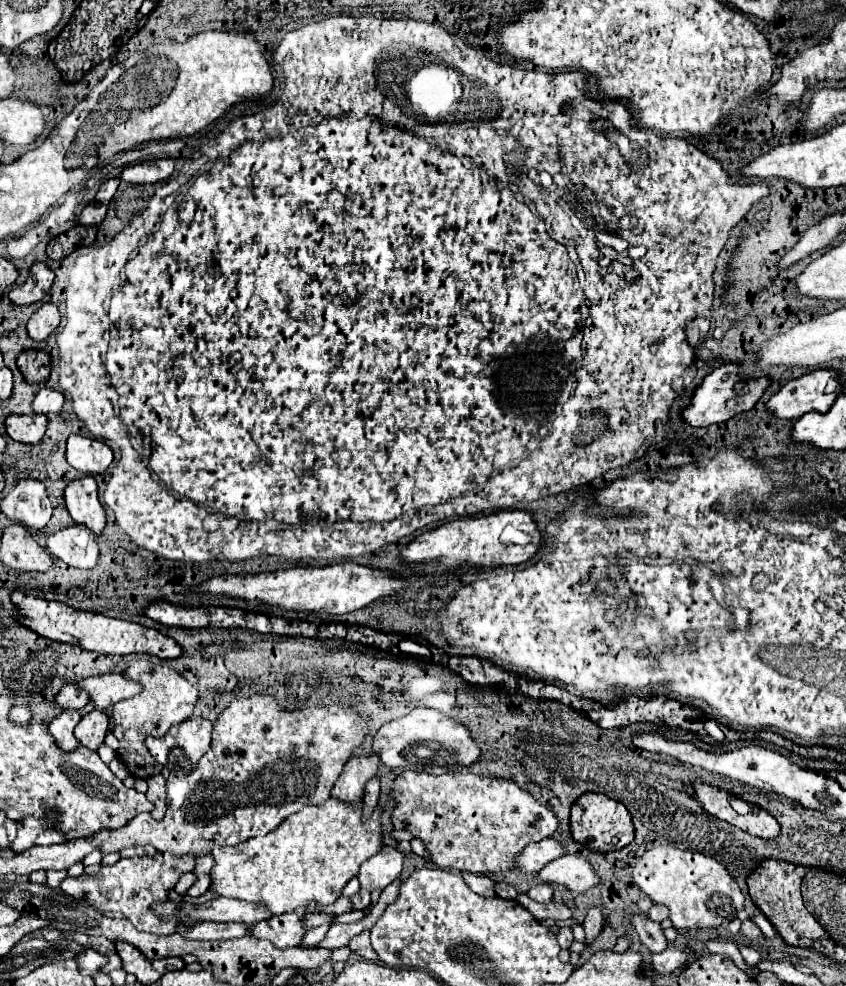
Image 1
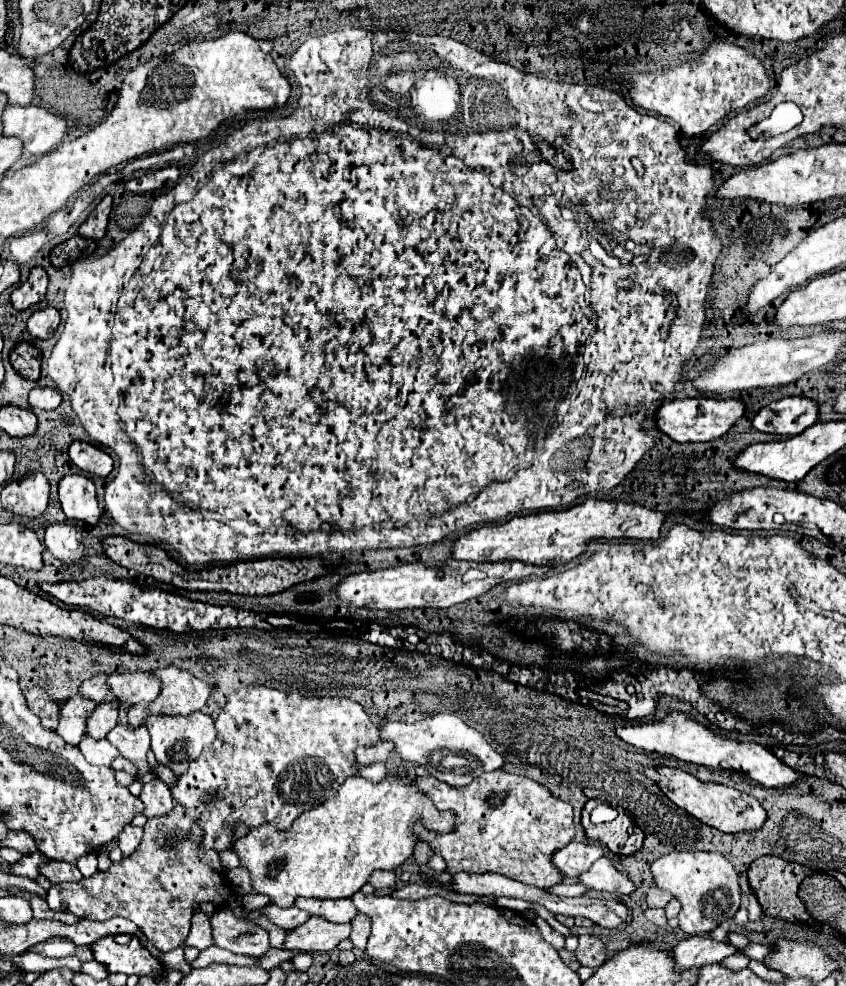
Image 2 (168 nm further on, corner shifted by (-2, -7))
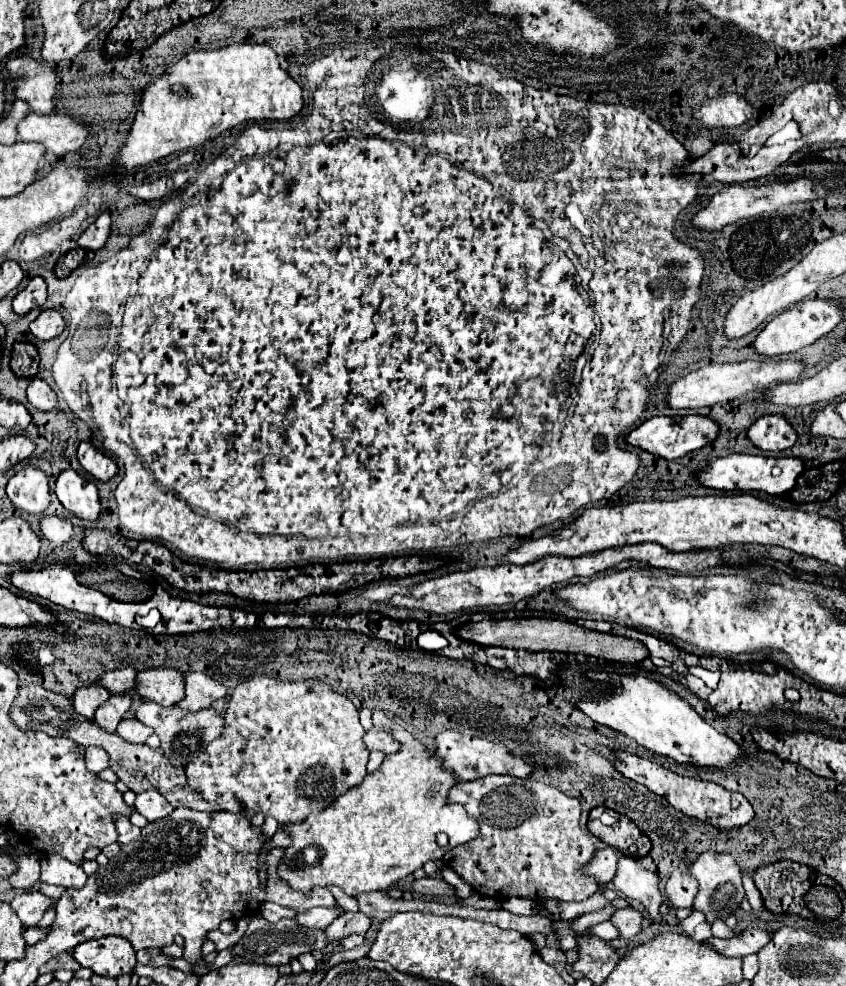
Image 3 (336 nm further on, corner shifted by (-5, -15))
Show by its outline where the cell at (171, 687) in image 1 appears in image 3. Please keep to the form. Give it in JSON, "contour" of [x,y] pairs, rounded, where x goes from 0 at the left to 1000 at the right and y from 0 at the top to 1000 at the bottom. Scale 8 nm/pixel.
{"contour":[[[223,682],[219,686],[219,708],[212,712],[214,718],[235,720],[252,714],[257,708],[266,708],[268,698],[240,682]]]}

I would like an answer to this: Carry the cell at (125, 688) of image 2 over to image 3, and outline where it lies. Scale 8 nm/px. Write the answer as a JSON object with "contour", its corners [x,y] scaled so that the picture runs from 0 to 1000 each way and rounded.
{"contour":[[[178,677],[162,684],[164,694],[160,702],[171,710],[181,710],[190,716],[204,716],[219,704],[219,684],[207,677]]]}

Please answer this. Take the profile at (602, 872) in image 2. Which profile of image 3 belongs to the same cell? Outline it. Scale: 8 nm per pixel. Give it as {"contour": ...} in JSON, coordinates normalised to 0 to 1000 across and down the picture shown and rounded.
{"contour":[[[734,868],[729,888],[720,899],[743,913],[755,913],[767,925],[770,935],[781,937],[779,919],[784,917],[786,909],[779,901],[779,888],[774,884],[758,880],[751,870]]]}

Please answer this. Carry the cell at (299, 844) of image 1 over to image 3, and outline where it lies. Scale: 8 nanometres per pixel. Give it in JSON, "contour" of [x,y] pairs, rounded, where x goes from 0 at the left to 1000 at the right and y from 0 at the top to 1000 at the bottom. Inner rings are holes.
{"contour":[[[441,720],[441,736],[460,738],[467,748],[474,753],[474,759],[467,765],[455,767],[448,781],[434,785],[429,793],[405,807],[401,807],[391,817],[387,817],[379,826],[370,826],[361,830],[356,836],[339,836],[337,842],[344,846],[346,856],[337,860],[337,874],[330,878],[330,888],[342,895],[346,903],[365,907],[372,899],[398,897],[413,909],[436,905],[436,903],[455,903],[474,890],[481,890],[493,880],[500,880],[507,872],[524,870],[535,858],[550,856],[566,848],[566,836],[550,824],[545,815],[531,815],[528,803],[540,795],[540,785],[528,783],[521,775],[521,767],[505,761],[488,744],[483,744],[472,734],[465,734],[450,720]],[[519,844],[531,846],[531,856],[519,858],[514,848]]]}

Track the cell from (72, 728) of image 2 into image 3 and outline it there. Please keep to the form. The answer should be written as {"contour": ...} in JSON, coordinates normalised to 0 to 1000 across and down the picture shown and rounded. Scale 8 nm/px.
{"contour":[[[115,690],[112,692],[105,692],[100,696],[96,696],[89,706],[86,706],[86,716],[93,724],[103,726],[103,728],[110,728],[110,722],[126,712],[129,708],[129,700],[124,696],[119,696]]]}

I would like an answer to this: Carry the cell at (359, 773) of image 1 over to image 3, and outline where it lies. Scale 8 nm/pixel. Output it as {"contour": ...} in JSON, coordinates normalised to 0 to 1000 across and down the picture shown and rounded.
{"contour":[[[439,738],[436,742],[431,742],[431,755],[436,761],[450,761],[455,765],[465,765],[472,761],[472,753],[462,746],[460,740],[450,740],[450,738]]]}

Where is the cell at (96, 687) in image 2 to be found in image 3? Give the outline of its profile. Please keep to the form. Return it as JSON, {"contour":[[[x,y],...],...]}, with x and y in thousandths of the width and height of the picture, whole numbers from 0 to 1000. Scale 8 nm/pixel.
{"contour":[[[143,675],[138,680],[124,682],[119,688],[119,694],[131,702],[131,704],[145,704],[155,702],[162,694],[162,680],[157,675]]]}

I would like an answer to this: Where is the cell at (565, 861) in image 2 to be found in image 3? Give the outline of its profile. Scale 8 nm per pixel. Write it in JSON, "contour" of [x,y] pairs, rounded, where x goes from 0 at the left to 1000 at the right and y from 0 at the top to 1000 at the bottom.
{"contour":[[[725,860],[708,862],[701,870],[701,874],[691,880],[691,884],[703,888],[710,899],[717,899],[725,892],[725,888],[729,886],[729,872],[732,872],[732,868]]]}

